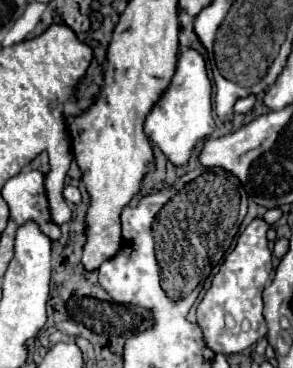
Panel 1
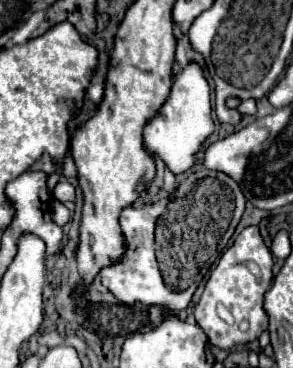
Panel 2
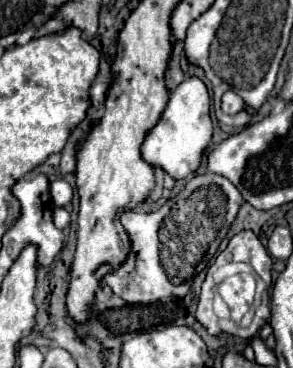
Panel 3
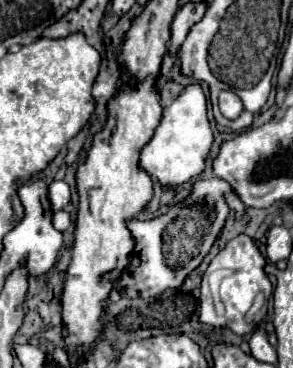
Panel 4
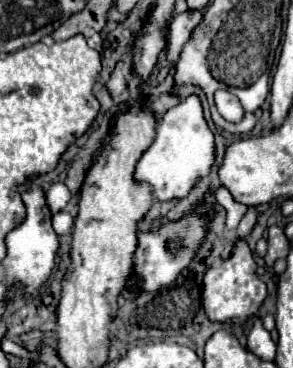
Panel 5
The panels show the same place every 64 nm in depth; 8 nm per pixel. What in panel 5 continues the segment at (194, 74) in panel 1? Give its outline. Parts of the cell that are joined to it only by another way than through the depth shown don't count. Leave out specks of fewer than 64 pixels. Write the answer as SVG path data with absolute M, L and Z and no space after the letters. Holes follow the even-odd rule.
M188 96L186 102L180 102L178 106L170 108L162 122L156 128L156 138L152 146L142 154L142 158L136 164L134 180L146 182L152 188L152 196L158 202L170 202L180 200L190 194L194 184L208 176L216 160L216 148L214 148L214 134L210 132L204 116L198 96Z

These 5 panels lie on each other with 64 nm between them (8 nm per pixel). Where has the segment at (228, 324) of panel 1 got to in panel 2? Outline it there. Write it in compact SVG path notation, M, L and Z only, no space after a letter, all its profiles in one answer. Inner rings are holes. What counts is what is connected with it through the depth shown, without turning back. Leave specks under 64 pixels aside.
M258 226L244 228L236 236L234 244L222 254L218 266L212 270L212 274L206 282L200 302L196 304L196 312L194 312L196 322L208 336L210 344L230 350L236 344L254 342L254 338L258 338L268 328L268 316L264 312L264 294L268 292L270 282L272 282L272 268L274 268L274 258L270 254L270 250L266 248ZM246 262L254 262L258 266L260 276L262 276L260 284L258 284L256 276L246 268ZM243 320L250 320L250 328L246 332L242 332L238 328L238 324Z

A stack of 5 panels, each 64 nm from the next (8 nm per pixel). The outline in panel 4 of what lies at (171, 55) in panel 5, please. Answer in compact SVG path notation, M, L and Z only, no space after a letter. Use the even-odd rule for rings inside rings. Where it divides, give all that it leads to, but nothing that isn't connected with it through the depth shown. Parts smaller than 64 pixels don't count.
M188 2L188 4L184 4L184 6L176 12L176 16L174 16L174 20L172 20L172 38L170 38L170 48L168 48L168 54L170 54L170 56L178 54L178 48L180 48L182 42L186 40L188 30L190 30L196 22L202 20L204 12L206 12L206 2L200 2L200 4Z

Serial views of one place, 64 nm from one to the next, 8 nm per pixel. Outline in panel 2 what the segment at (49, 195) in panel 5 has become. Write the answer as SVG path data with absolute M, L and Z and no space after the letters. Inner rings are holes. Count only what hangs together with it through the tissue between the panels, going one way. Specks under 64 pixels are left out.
M60 180L58 184L56 184L56 188L52 190L52 194L54 194L54 198L58 200L58 202L66 203L66 202L74 202L75 201L75 187L70 184L70 182L66 182L66 180Z

